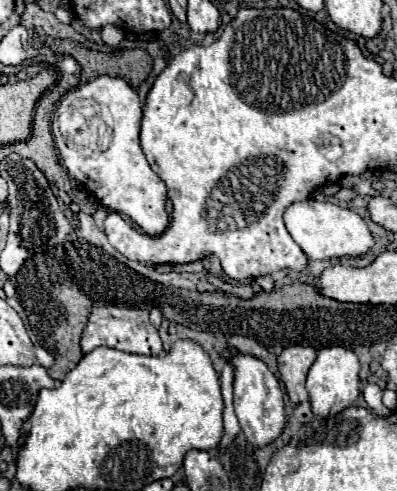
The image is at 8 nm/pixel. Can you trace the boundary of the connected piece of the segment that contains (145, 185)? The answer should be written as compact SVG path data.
M98 76L92 82L70 90L62 100L76 100L76 96L92 96L98 104L108 108L108 116L112 116L112 144L108 144L108 152L100 152L100 156L80 156L80 152L62 152L60 132L56 132L56 116L52 118L52 136L60 146L60 162L68 170L72 178L82 182L108 212L118 212L132 218L140 230L148 236L160 236L168 226L166 200L168 190L160 176L150 168L142 148L140 148L140 122L142 122L142 102L138 94L122 80L110 76Z

